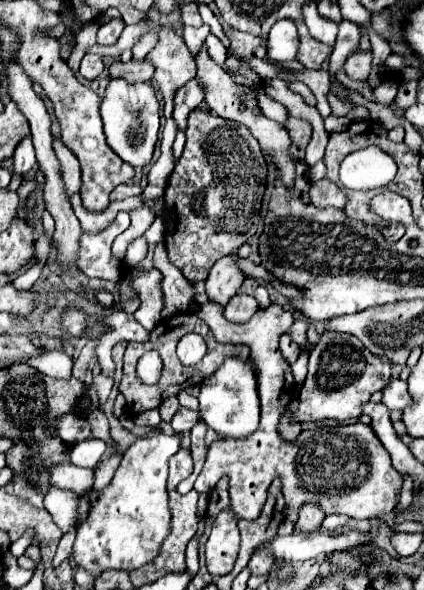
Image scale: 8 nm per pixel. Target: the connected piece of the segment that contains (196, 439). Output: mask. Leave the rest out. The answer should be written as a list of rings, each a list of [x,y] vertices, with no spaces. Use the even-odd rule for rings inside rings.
[[[200,422],[200,424],[196,424],[196,428],[192,428],[192,432],[190,432],[190,450],[192,458],[194,458],[194,472],[196,472],[196,474],[200,474],[202,466],[204,466],[206,452],[208,452],[208,446],[206,446],[206,442],[204,442],[204,436],[206,436],[206,424]]]

